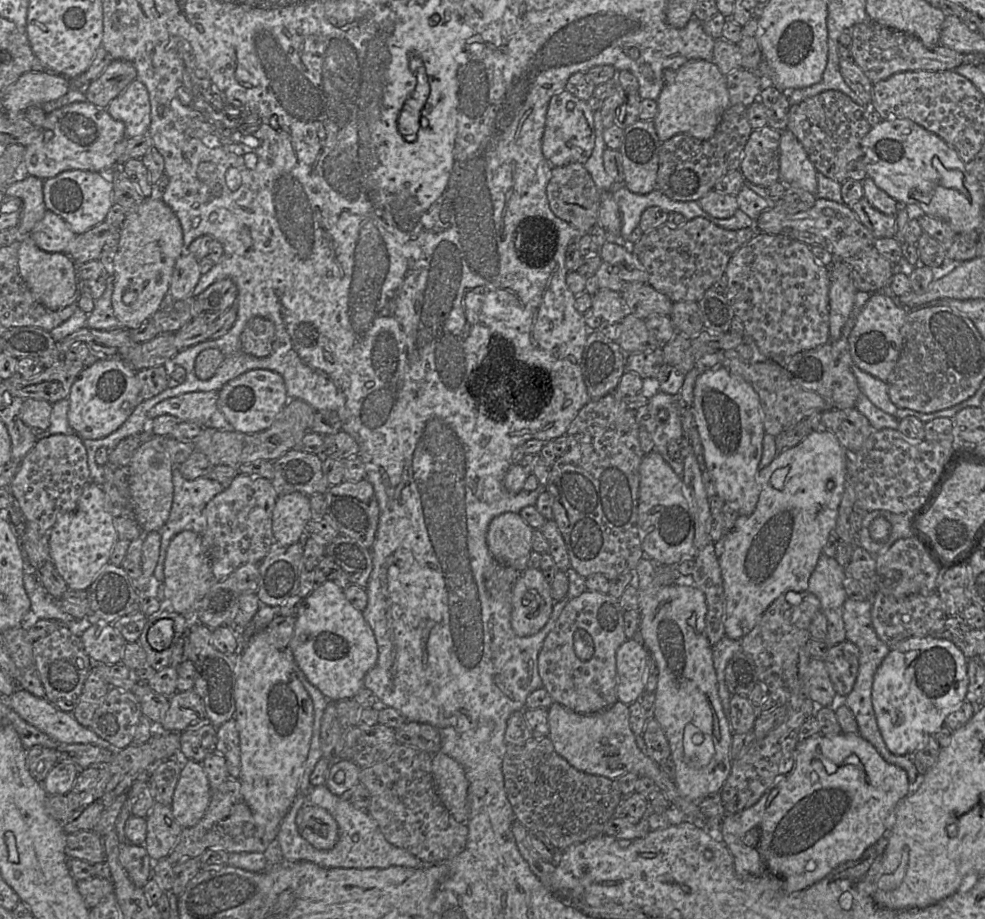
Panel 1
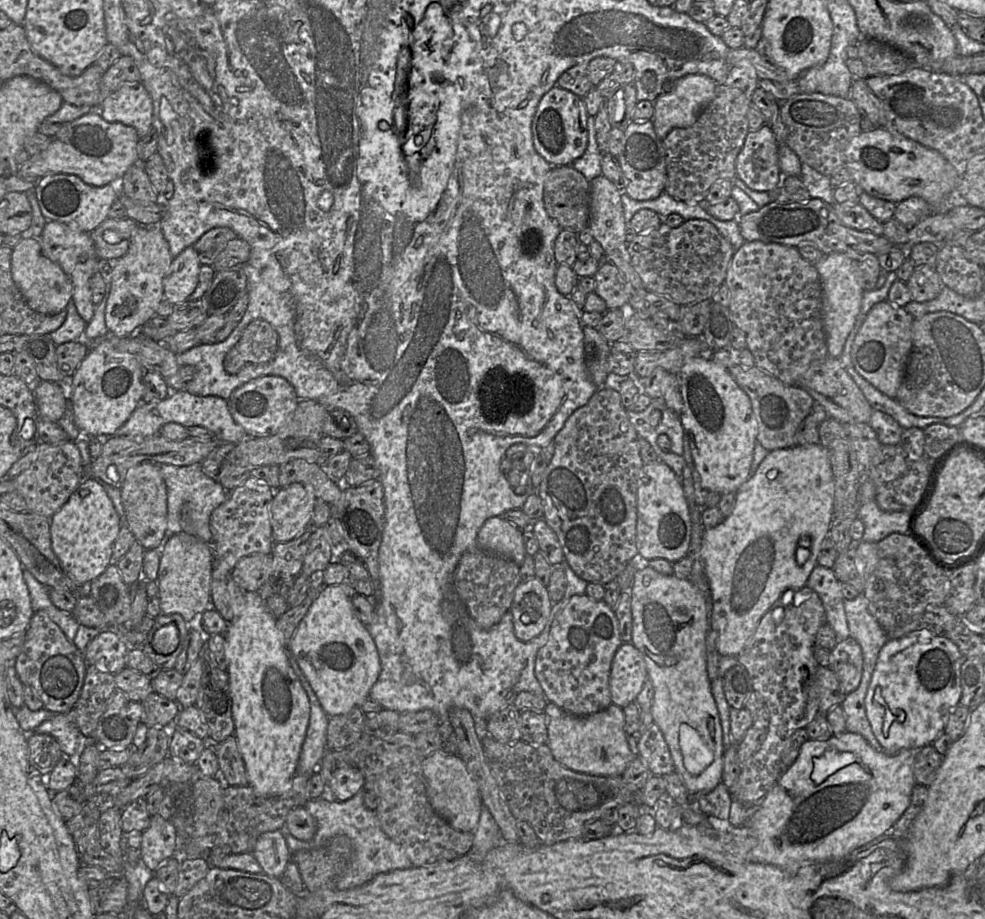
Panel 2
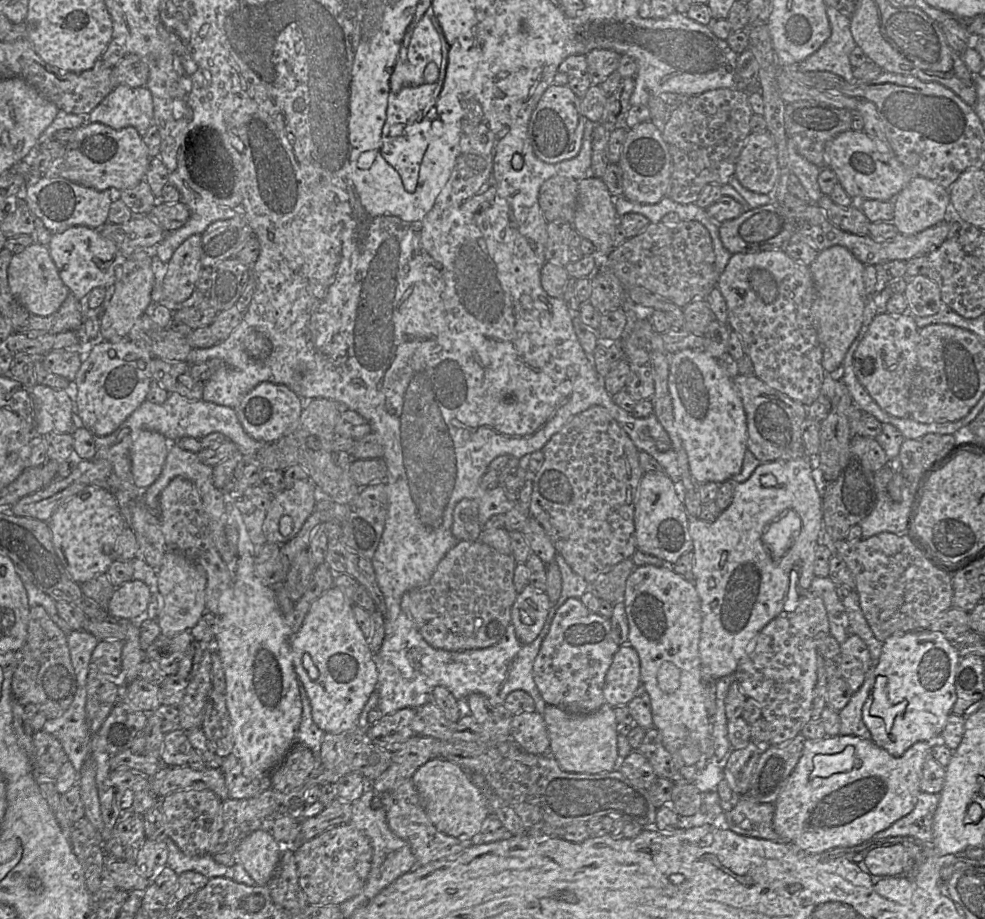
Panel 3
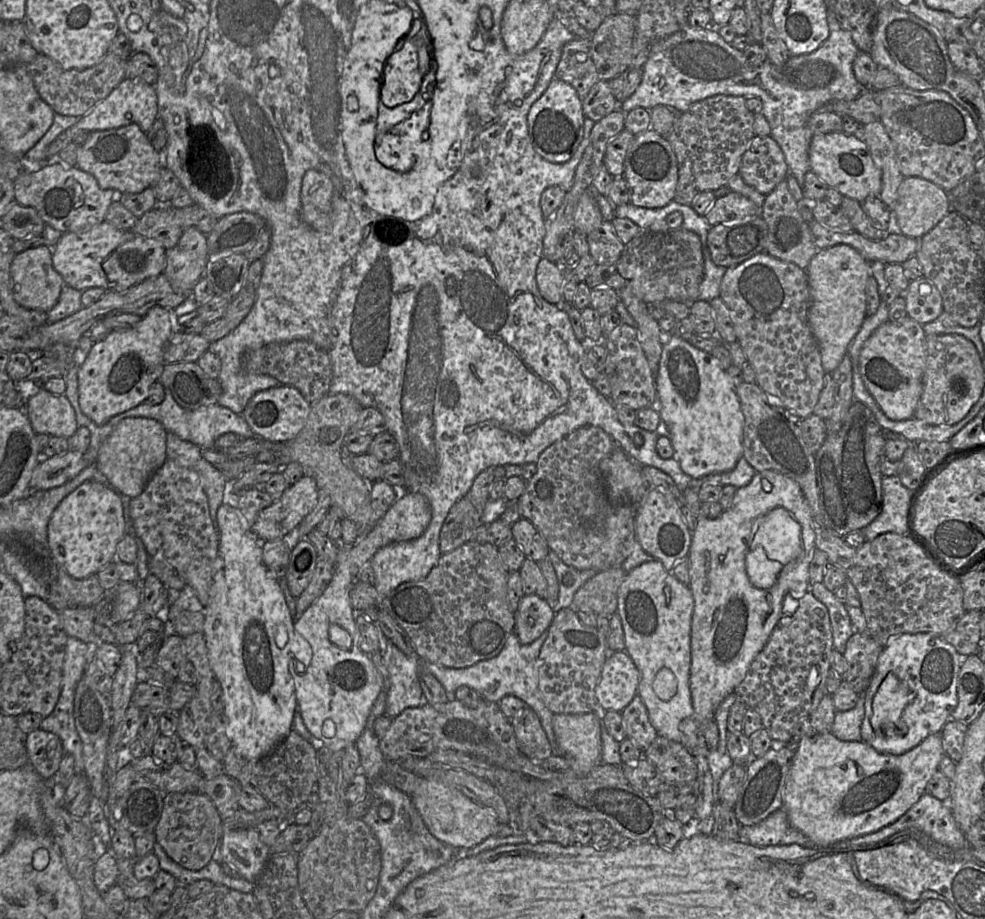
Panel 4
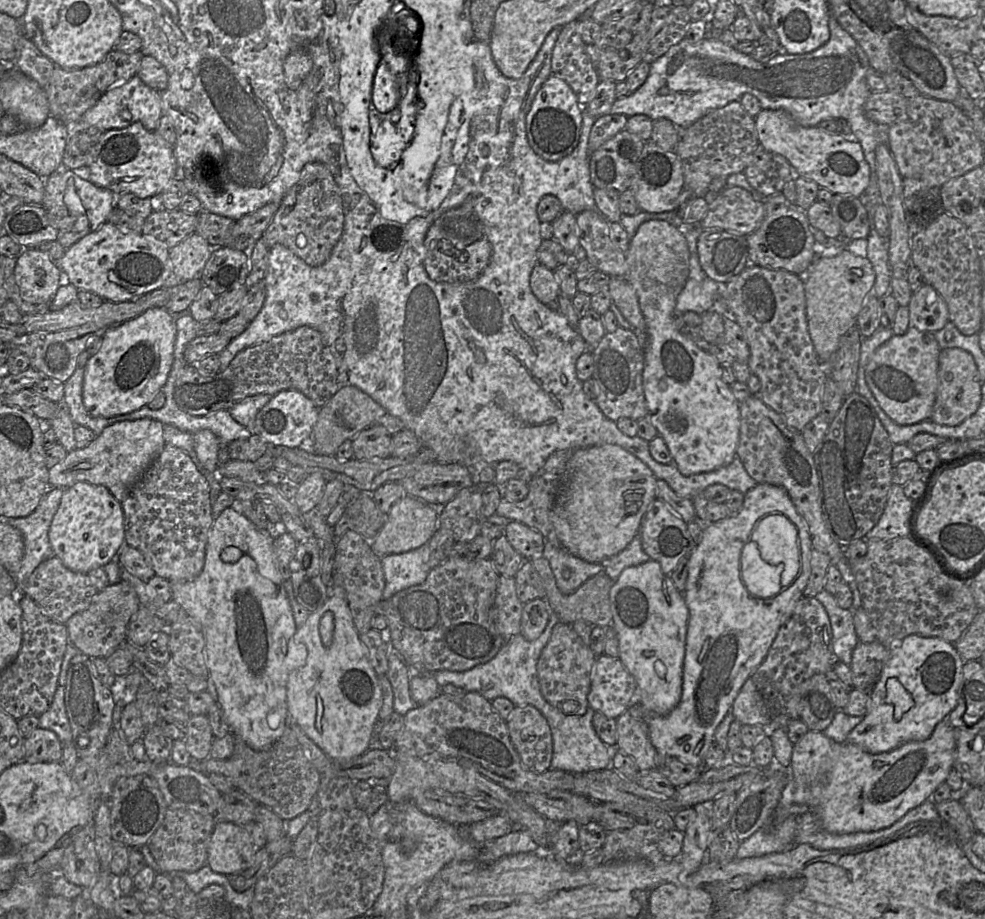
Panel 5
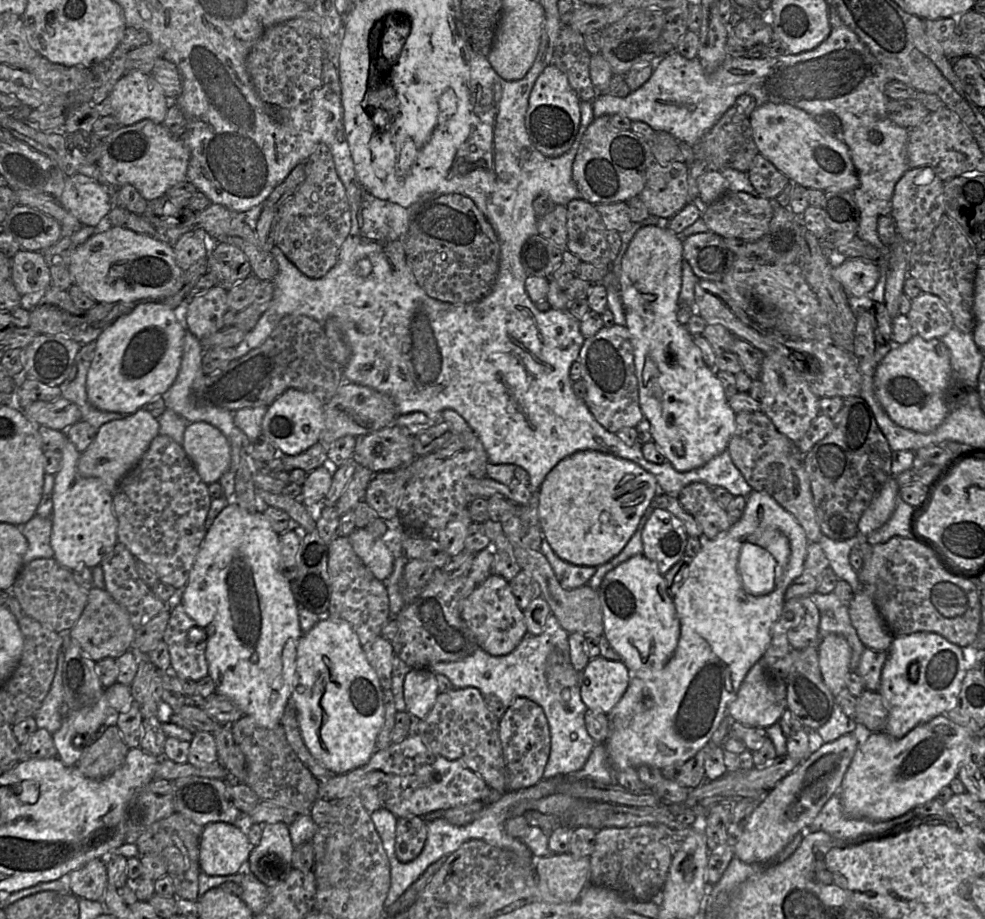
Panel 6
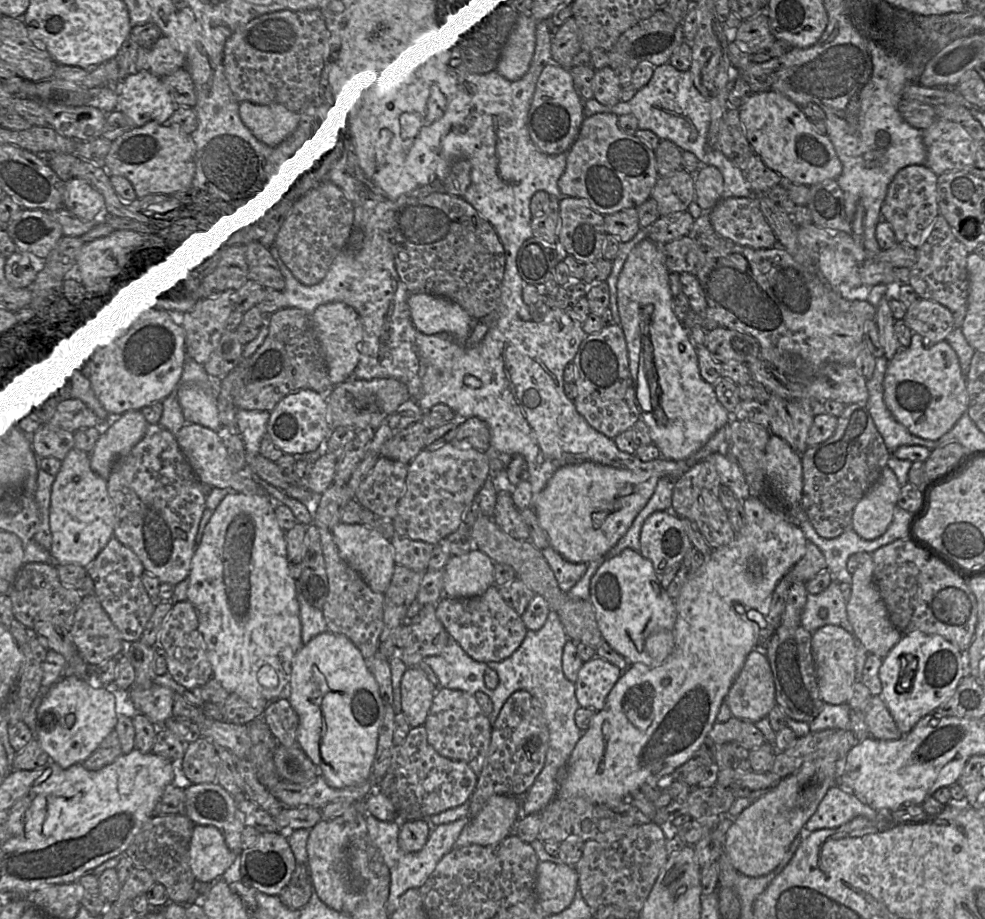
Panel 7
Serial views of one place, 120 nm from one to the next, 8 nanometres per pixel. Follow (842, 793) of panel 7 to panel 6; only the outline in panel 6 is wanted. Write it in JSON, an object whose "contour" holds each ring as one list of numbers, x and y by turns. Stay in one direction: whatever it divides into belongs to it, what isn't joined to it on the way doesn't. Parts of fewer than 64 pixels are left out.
{"contour":[[839,794,833,795,809,827,810,831,823,831,837,839,853,839,862,835,885,834,897,825,911,820,912,811,889,821,870,821,845,815]]}

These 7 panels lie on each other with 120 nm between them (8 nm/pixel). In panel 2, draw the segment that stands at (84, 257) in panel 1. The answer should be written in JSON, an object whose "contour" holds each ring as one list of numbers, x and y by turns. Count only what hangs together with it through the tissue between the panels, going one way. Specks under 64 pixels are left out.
{"contour":[[108,217,90,233,97,256,101,260,117,260,124,256,139,227,141,226,129,217]]}

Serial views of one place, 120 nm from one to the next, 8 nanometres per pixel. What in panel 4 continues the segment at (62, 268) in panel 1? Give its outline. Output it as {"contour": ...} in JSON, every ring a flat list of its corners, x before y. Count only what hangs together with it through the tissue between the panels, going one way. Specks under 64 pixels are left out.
{"contour":[[42,245,15,254,10,267,11,287,15,301,21,306,49,312,57,303,64,285,62,276,52,264,52,248]]}

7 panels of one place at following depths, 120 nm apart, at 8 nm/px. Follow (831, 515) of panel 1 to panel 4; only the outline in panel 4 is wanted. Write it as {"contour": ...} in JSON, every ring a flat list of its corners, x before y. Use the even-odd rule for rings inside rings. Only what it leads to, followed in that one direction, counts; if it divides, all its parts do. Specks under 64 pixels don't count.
{"contour":[[773,470,756,472,748,485,737,488,732,505,719,517,715,519,706,516,698,517,696,528,691,534,687,556,689,588,693,594,694,608,691,621,689,683,694,713,689,719,695,721,699,730,699,746,690,751,698,768,694,794,697,797,695,817,699,820,706,820,713,814,719,784,714,782,710,771,708,764,710,750,703,737,703,729,711,719,715,720,718,706,729,694,735,692,752,662,766,645,773,629,782,618,782,604,786,594,791,594,793,598,799,600,810,590,809,566,816,549,815,538,811,510,799,484],[751,542,762,546,767,558,783,565,774,585,769,589,756,588,747,575,745,559]]}

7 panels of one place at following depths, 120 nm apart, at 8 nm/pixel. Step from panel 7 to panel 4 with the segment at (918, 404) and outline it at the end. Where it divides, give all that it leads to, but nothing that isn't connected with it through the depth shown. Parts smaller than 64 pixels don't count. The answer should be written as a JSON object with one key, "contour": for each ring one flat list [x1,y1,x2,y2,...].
{"contour":[[907,316,902,322,880,325,864,343,859,369,865,387,882,412,893,421,913,418,923,391,926,334,923,325]]}

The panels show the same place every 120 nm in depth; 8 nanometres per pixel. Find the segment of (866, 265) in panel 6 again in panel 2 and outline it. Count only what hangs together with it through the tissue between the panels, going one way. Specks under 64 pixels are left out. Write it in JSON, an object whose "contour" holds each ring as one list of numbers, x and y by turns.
{"contour":[[842,253,825,255,815,267,822,287,821,314,826,333,828,356,839,358,846,339,861,310,863,289,858,281,857,262]]}

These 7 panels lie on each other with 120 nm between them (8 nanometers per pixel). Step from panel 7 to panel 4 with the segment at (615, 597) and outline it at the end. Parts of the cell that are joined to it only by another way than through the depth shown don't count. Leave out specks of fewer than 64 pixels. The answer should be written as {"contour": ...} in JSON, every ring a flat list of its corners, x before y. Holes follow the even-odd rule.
{"contour":[[650,560,626,573,617,593,617,610,624,631,625,651,631,657,640,672,638,695,642,698,649,715,649,720,658,735,683,745,685,735,680,731,679,724,683,719,690,718,693,705,690,691,691,666,691,621,694,608,694,598,689,586,681,583,671,572,667,571,658,560],[664,587,670,587,671,599,668,600],[661,668,670,669,677,679,677,692,668,701,661,700,653,689,656,674]]}

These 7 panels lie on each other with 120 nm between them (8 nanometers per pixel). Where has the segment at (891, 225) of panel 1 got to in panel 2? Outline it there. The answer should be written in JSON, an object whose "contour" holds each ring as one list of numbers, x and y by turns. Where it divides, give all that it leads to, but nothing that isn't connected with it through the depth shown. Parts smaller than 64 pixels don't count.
{"contour":[[835,203,832,207,842,225,858,231,873,233,875,235,883,234,884,223,875,219,867,209,859,203]]}

